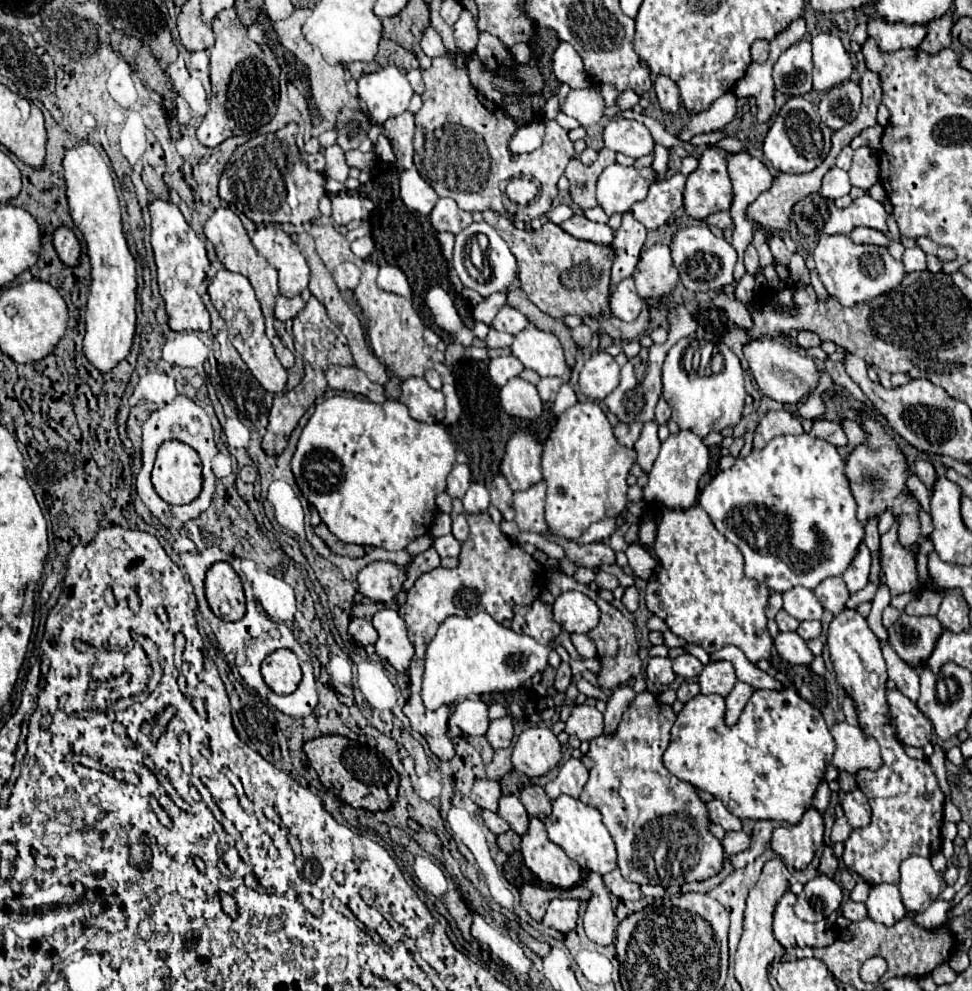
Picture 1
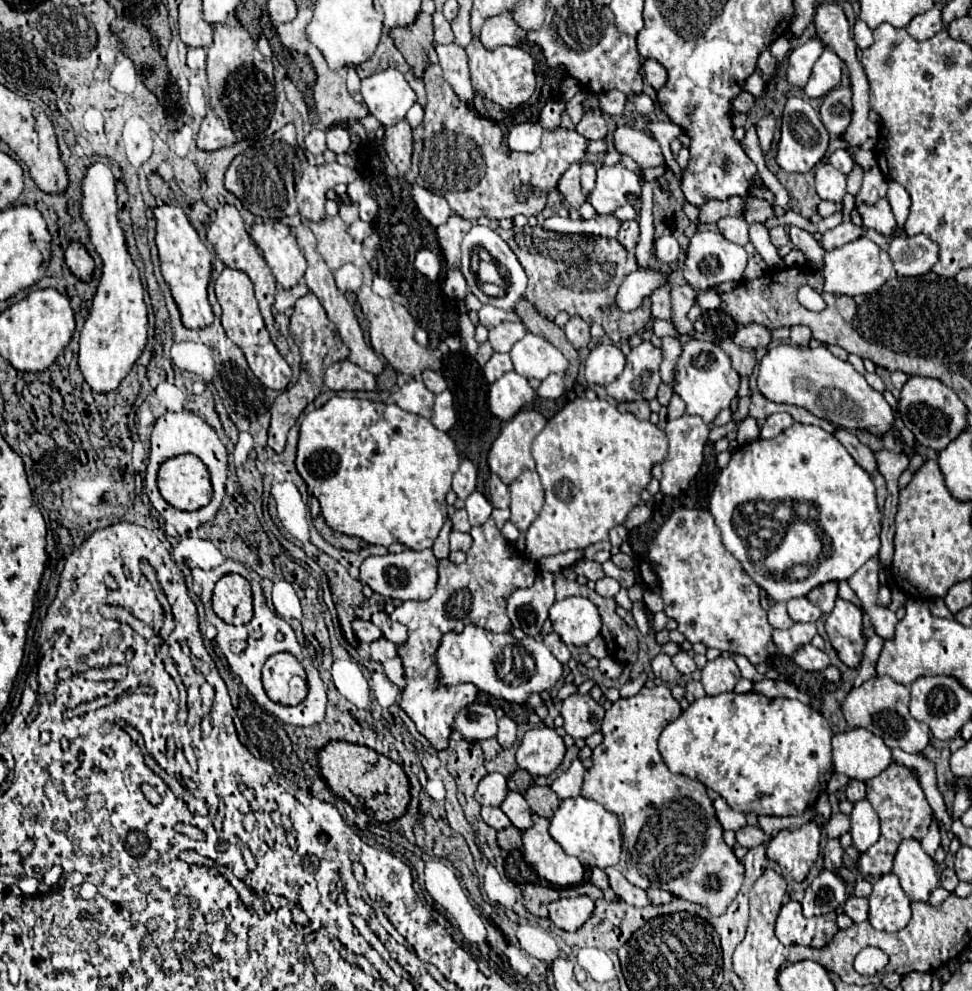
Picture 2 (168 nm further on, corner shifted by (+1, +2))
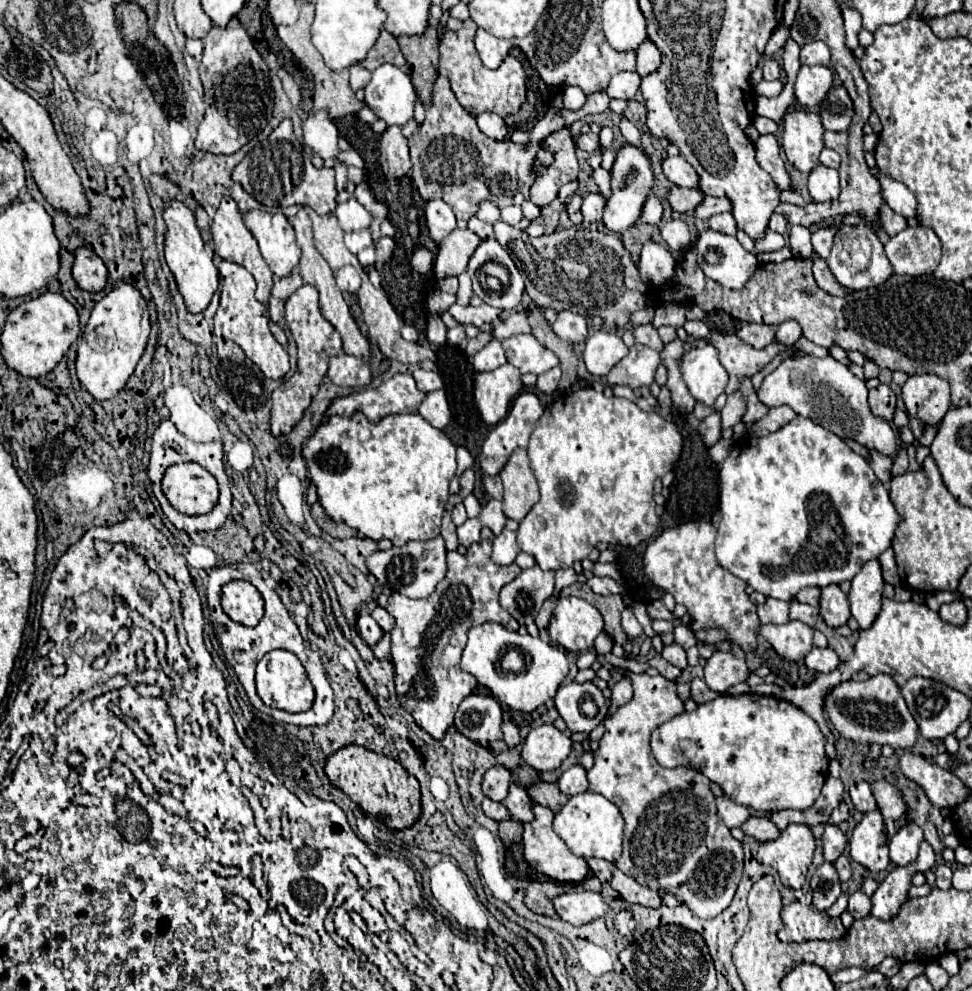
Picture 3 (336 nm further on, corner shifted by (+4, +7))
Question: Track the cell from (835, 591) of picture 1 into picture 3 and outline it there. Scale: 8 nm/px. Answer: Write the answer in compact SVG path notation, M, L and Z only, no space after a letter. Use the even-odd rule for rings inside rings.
M803 588L803 590L797 592L795 600L811 604L811 606L817 606L819 604L819 594L821 594L821 588Z

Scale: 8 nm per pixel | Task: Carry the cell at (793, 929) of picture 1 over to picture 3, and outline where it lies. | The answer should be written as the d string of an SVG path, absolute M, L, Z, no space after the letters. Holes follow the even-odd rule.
M791 902L781 910L783 928L779 930L781 942L807 942L807 940L839 940L845 936L845 928L839 920L831 920L827 912L819 912L813 906Z

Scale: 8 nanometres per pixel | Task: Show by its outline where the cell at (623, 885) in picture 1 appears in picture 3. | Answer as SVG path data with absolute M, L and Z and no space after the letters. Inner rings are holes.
M621 870L613 872L611 886L613 886L613 890L617 890L623 896L623 900L627 900L631 904L641 904L641 906L649 906L649 908L661 906L661 894L657 890L651 890L651 888L639 884L635 878L623 874Z

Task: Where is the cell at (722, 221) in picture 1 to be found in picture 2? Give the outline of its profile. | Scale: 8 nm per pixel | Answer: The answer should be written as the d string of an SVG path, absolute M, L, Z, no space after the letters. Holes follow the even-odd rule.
M722 217L718 223L718 229L720 233L738 243L738 245L746 245L748 243L748 223L744 219L738 219L738 217Z

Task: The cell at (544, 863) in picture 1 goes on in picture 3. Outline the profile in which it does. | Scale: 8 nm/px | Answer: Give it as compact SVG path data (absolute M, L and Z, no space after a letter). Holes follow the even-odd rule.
M535 804L533 806L533 814L535 814L535 820L525 824L525 832L523 832L523 854L525 854L525 860L541 874L557 880L557 882L583 882L587 872L589 872L589 866L583 858L575 856L567 846L565 842L553 832L551 824L553 824L553 812L547 808L547 806L541 806L541 804Z

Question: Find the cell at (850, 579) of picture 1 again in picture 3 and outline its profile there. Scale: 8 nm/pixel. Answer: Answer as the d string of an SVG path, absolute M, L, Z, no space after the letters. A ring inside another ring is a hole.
M879 560L867 562L851 584L853 586L848 593L851 616L857 618L861 628L869 628L881 608L883 576Z

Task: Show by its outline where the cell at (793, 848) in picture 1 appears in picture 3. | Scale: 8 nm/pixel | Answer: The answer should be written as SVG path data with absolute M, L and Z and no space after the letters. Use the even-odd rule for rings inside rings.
M805 824L787 826L773 842L763 842L757 852L757 862L777 870L781 884L799 890L805 884L807 870L813 858L815 838Z

